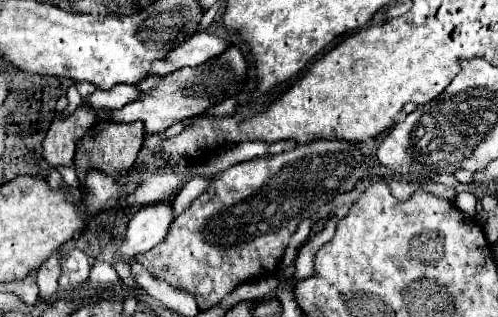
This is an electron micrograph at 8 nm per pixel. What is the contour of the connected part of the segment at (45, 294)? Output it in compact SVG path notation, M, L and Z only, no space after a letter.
M54 253L37 271L37 284L40 290L40 299L46 301L58 291L58 277L60 277L60 257L62 253Z

